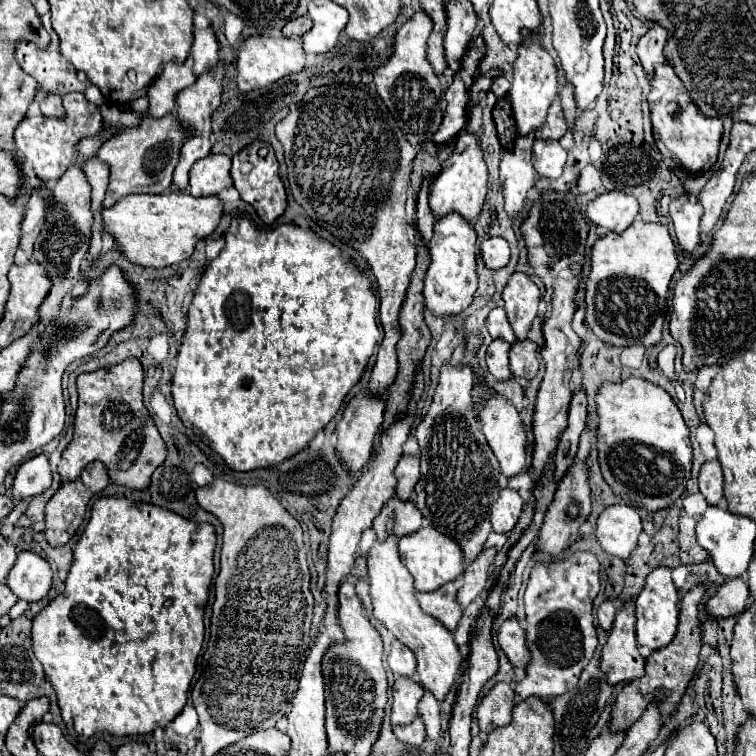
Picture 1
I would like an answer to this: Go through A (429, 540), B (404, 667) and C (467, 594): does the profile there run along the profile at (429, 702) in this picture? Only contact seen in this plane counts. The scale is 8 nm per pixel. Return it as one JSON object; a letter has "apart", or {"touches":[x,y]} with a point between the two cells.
{"A":"apart","B":"apart","C":"apart"}

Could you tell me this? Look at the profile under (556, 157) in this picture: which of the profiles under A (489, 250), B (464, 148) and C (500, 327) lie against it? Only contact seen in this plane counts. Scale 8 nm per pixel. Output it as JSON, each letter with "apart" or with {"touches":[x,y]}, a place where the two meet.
{"A":"apart","B":"apart","C":"apart"}

